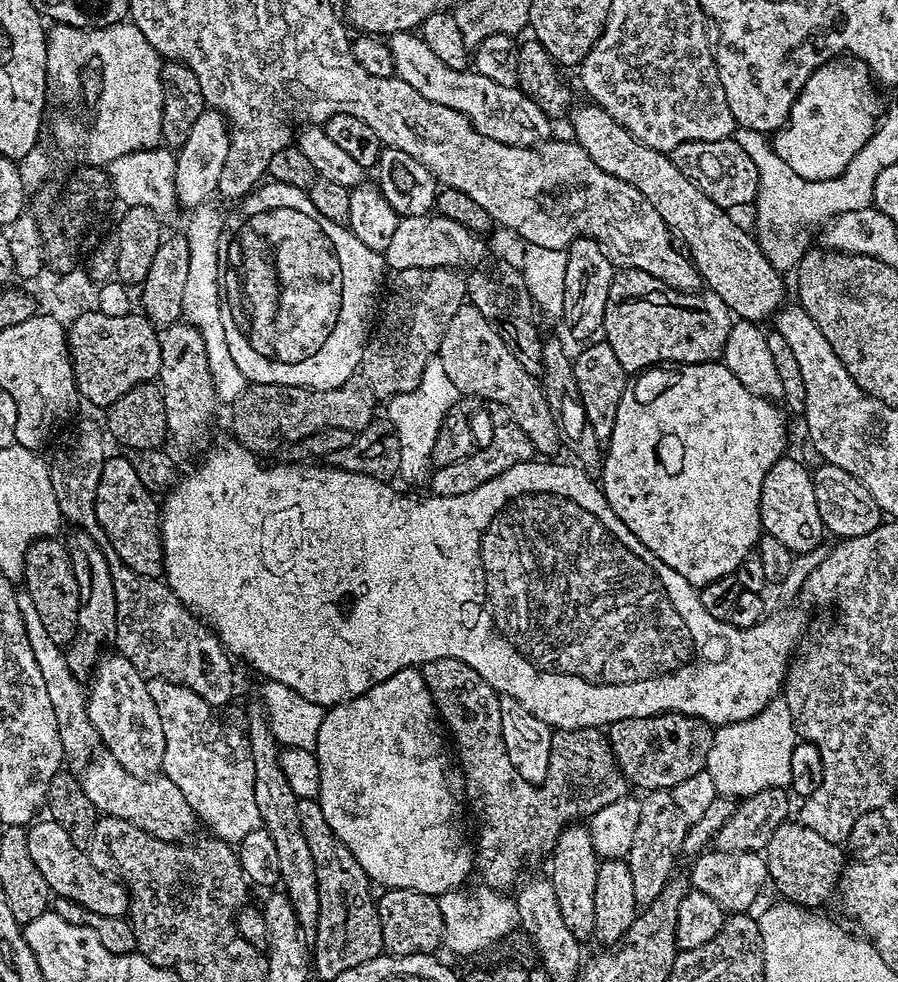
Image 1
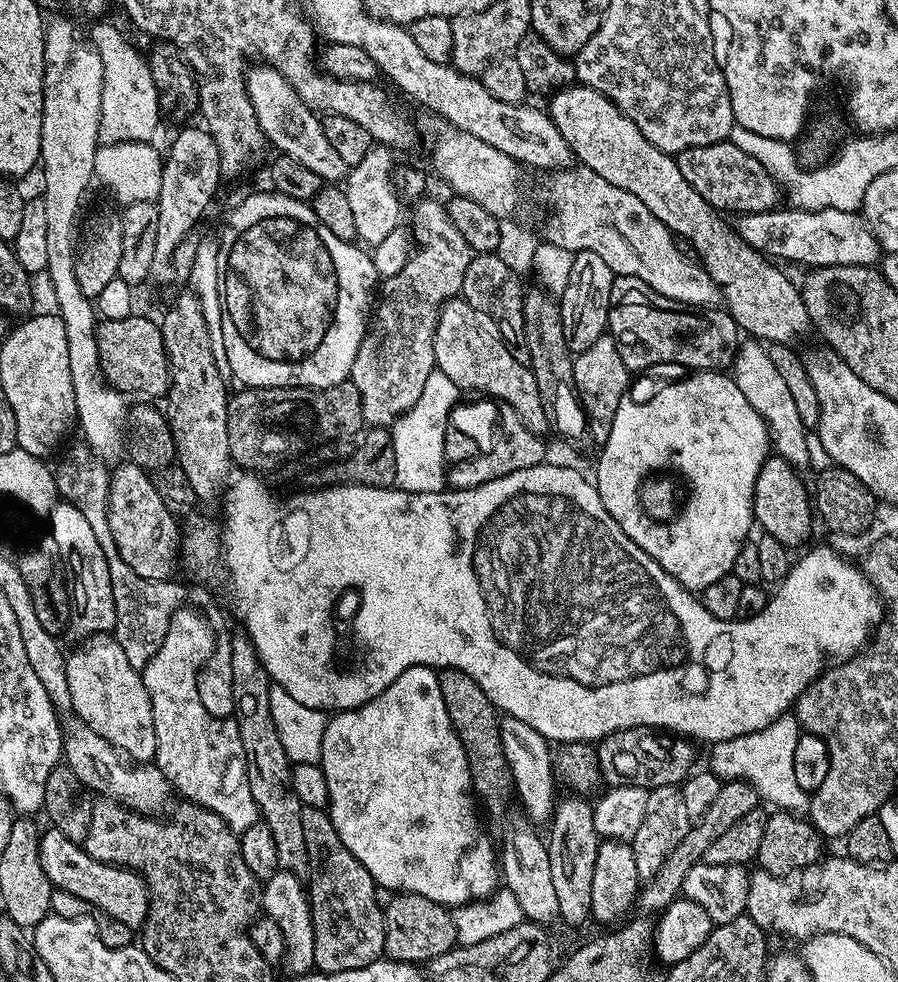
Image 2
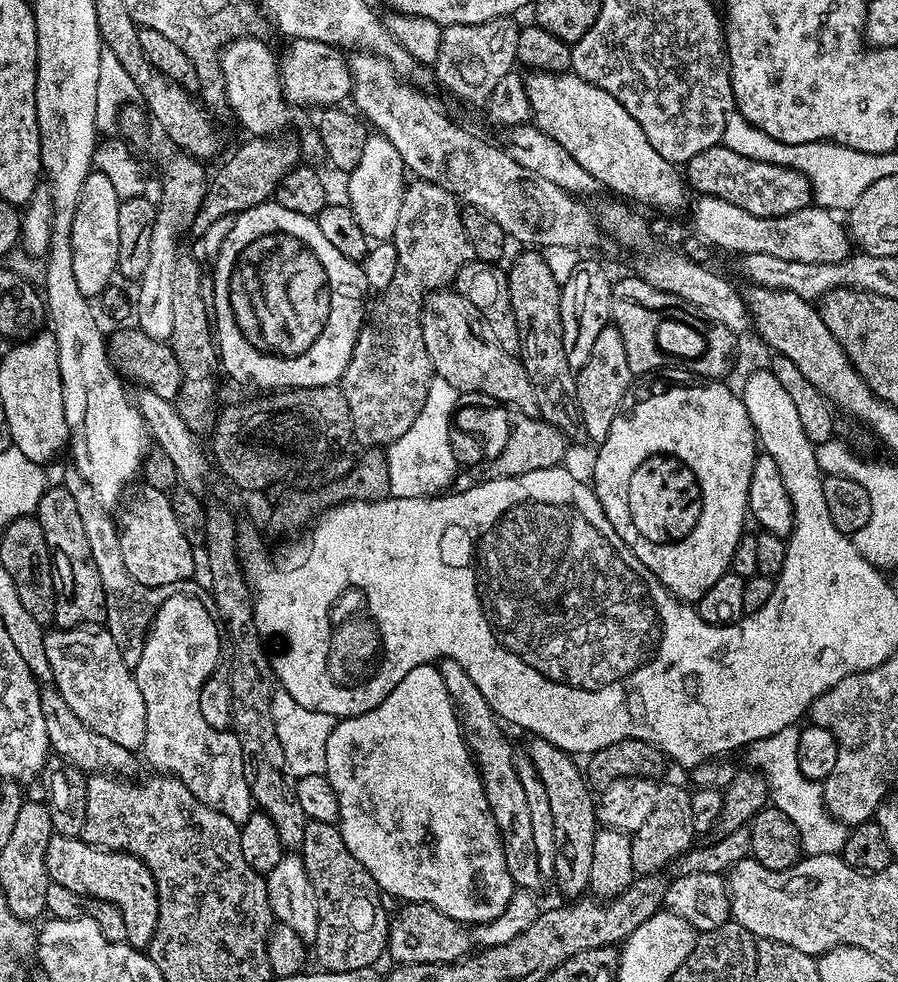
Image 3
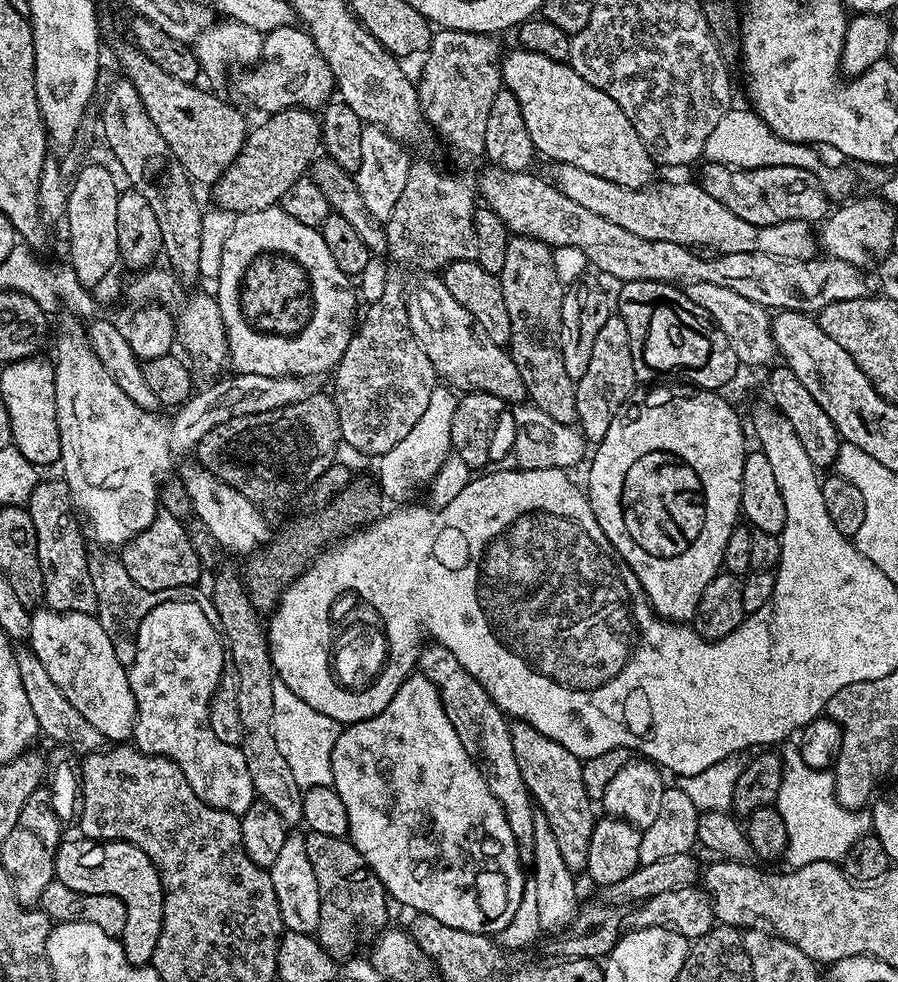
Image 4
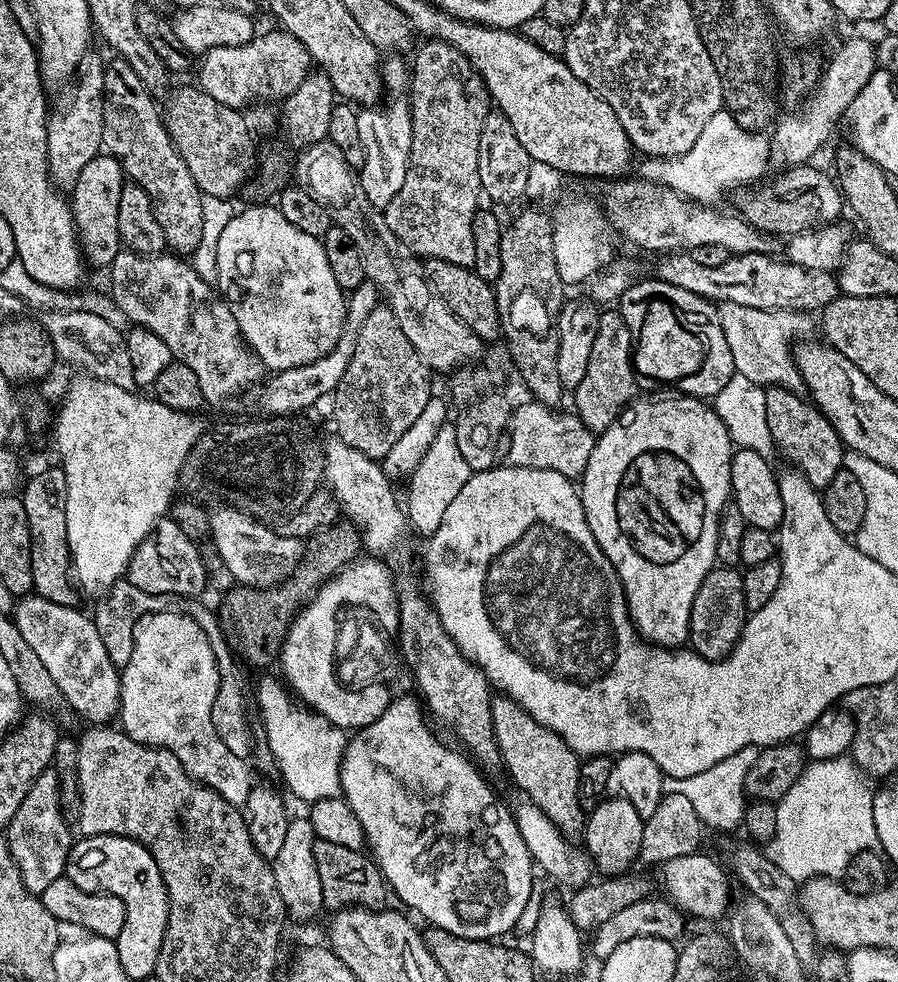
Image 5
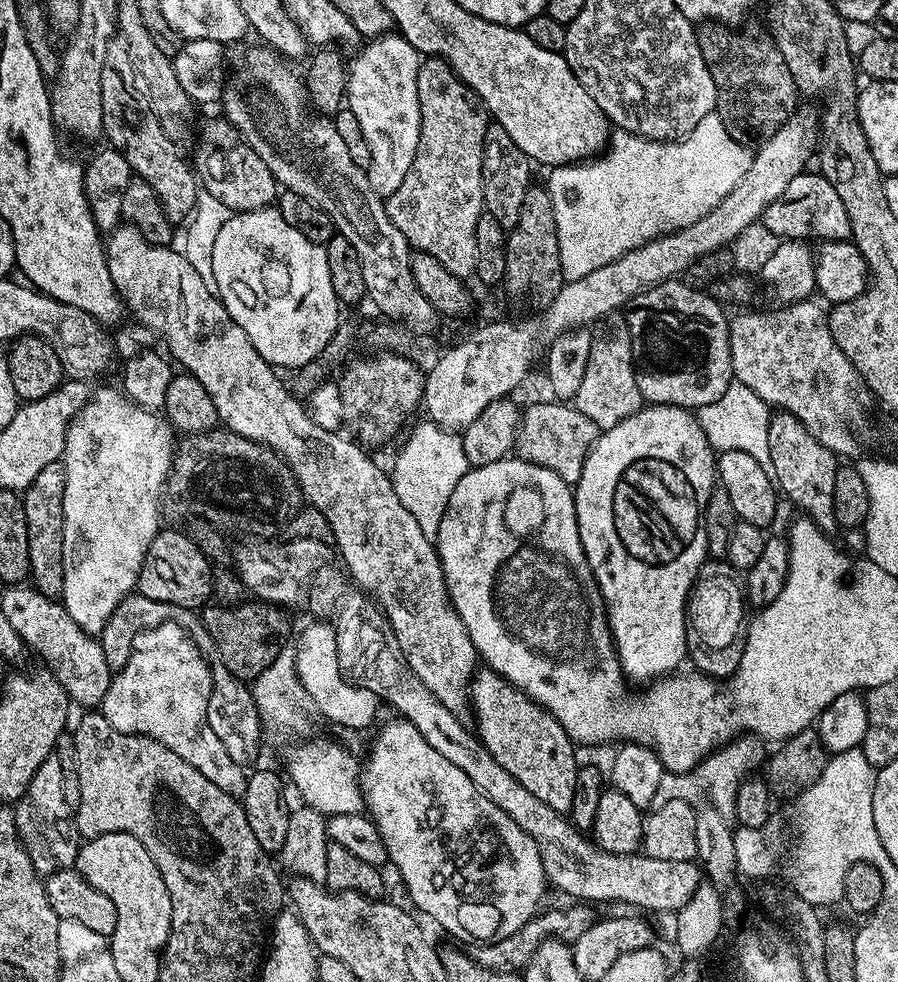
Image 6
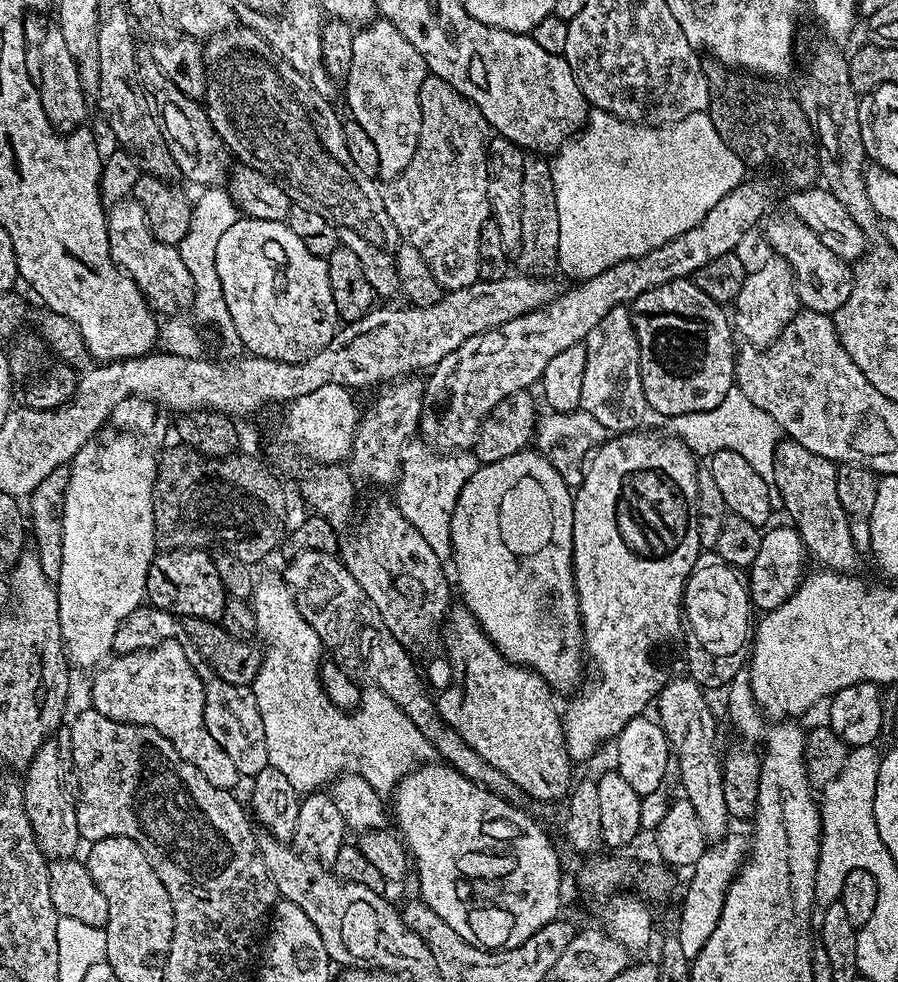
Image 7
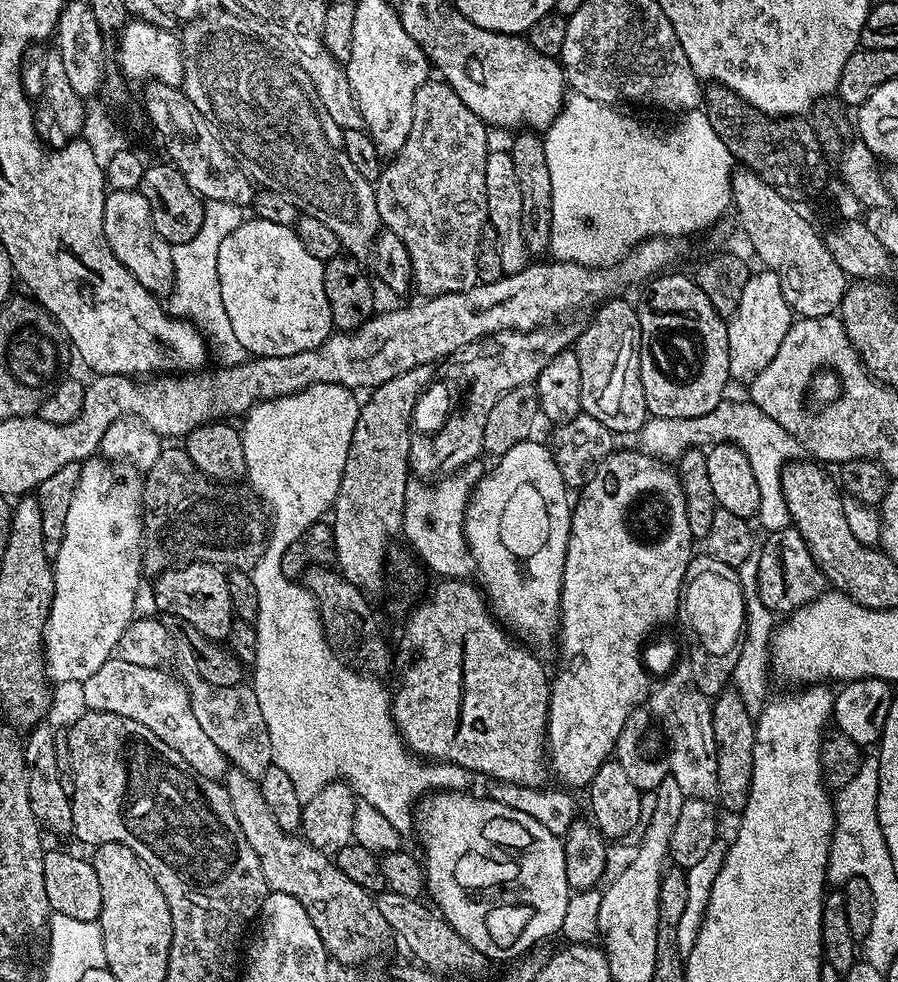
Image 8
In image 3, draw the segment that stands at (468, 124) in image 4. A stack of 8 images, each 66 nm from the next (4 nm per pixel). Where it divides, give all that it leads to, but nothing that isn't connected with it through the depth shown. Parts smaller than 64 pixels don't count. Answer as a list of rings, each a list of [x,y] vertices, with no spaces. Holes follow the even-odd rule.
[[[512,16],[494,18],[490,22],[481,24],[450,24],[443,29],[442,42],[438,50],[438,58],[434,65],[436,76],[440,79],[440,84],[448,92],[453,92],[456,96],[461,96],[464,100],[476,104],[487,101],[494,86],[500,81],[503,75],[511,73],[516,63],[516,51],[518,50],[518,34],[521,30],[519,23],[515,24]]]

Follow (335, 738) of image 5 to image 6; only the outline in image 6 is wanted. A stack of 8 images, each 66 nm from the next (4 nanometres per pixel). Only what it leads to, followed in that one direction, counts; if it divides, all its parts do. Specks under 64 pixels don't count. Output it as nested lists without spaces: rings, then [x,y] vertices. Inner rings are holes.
[[[324,740],[321,742],[321,744],[304,744],[308,742],[302,742],[299,744],[302,744],[298,747],[296,747],[288,756],[288,772],[286,771],[287,777],[289,778],[289,781],[292,782],[295,786],[295,788],[298,790],[299,794],[304,798],[303,803],[309,807],[314,808],[318,810],[320,813],[324,814],[325,816],[337,816],[338,814],[354,814],[361,812],[365,809],[364,807],[364,792],[361,790],[360,786],[360,773],[362,771],[361,763],[359,762],[359,759],[356,760],[355,756],[348,750],[342,748],[340,745],[330,741],[330,740]]]

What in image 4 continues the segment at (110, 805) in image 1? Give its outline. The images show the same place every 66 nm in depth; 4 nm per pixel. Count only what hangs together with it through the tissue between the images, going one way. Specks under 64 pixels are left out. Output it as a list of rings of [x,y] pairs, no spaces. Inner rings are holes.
[[[20,646],[15,651],[18,672],[22,674],[22,686],[25,687],[26,698],[34,710],[34,718],[38,718],[41,733],[45,737],[48,735],[53,740],[53,745],[71,748],[76,754],[101,751],[106,744],[102,733],[94,730],[94,726],[90,726],[90,722],[86,722],[86,718],[82,718],[82,714],[78,714],[78,710],[74,710],[74,706],[70,706],[70,698],[66,698],[66,694],[62,694],[62,690],[58,690],[54,678],[50,678],[50,674],[46,674],[46,666],[42,666],[42,662],[38,662],[32,649],[28,646]]]

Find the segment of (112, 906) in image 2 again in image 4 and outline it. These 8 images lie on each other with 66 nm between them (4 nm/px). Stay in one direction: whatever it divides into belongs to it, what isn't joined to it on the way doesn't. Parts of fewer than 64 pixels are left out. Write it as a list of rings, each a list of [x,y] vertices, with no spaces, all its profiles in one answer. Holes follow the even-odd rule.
[[[75,838],[76,840],[61,839],[60,849],[56,852],[56,879],[62,882],[62,886],[70,886],[70,890],[78,890],[82,894],[110,894],[114,898],[118,898],[126,906],[128,913],[126,914],[126,930],[122,937],[124,953],[126,958],[132,964],[148,966],[152,963],[152,955],[154,954],[154,946],[158,946],[158,934],[162,934],[162,906],[164,905],[164,891],[162,890],[162,882],[158,878],[158,870],[154,866],[154,862],[150,862],[150,858],[142,850],[138,850],[138,846],[128,844],[125,840],[85,840],[83,838]]]

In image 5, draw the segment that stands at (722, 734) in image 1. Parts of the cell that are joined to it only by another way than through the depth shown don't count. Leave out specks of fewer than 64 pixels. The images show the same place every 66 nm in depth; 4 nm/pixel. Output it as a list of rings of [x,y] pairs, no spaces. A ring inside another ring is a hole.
[[[847,755],[829,760],[812,760],[805,763],[802,774],[790,790],[775,805],[776,835],[767,841],[766,853],[783,873],[797,882],[812,880],[815,876],[835,877],[858,854],[879,849],[880,839],[874,830],[874,792],[865,773]]]

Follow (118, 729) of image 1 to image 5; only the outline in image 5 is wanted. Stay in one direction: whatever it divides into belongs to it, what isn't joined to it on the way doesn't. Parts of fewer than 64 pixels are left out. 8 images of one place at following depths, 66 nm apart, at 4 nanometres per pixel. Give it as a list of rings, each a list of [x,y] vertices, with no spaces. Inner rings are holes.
[[[29,594],[15,601],[14,619],[22,638],[26,638],[34,654],[38,654],[42,666],[50,670],[50,678],[58,682],[65,705],[85,716],[89,725],[104,726],[115,721],[120,710],[120,672],[114,662],[110,662],[106,646],[102,646],[95,619],[78,609]]]

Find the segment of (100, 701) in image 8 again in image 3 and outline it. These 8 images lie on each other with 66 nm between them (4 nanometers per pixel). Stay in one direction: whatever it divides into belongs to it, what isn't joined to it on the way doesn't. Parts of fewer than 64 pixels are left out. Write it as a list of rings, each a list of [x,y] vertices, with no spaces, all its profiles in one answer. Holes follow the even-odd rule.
[[[181,590],[174,598],[166,598],[157,610],[148,637],[144,640],[142,658],[138,658],[135,668],[138,690],[142,690],[142,702],[146,702],[146,738],[142,756],[153,764],[160,774],[177,776],[194,794],[194,798],[204,801],[214,810],[226,814],[236,824],[244,824],[254,811],[254,801],[250,786],[244,773],[244,755],[240,740],[235,732],[221,730],[215,724],[206,722],[200,705],[202,686],[212,676],[217,675],[220,664],[220,644],[222,648],[222,629],[207,603],[203,604],[194,596],[187,596]]]

